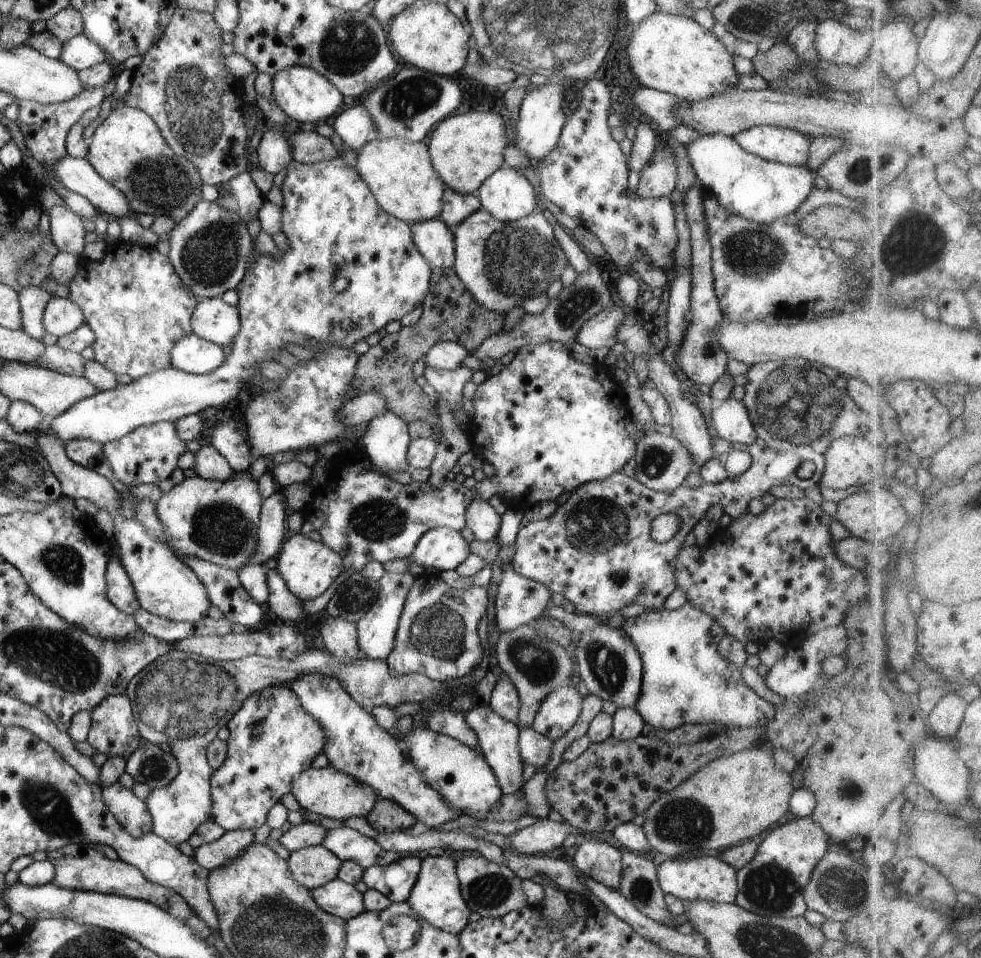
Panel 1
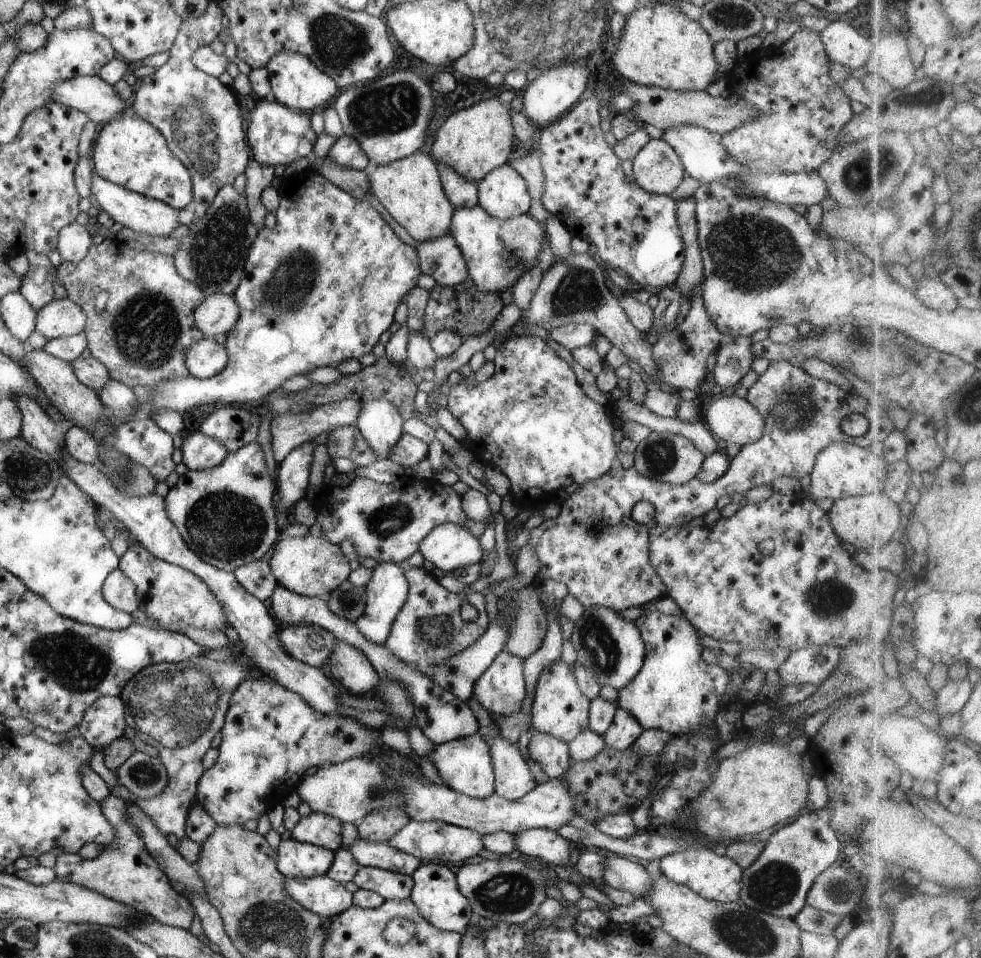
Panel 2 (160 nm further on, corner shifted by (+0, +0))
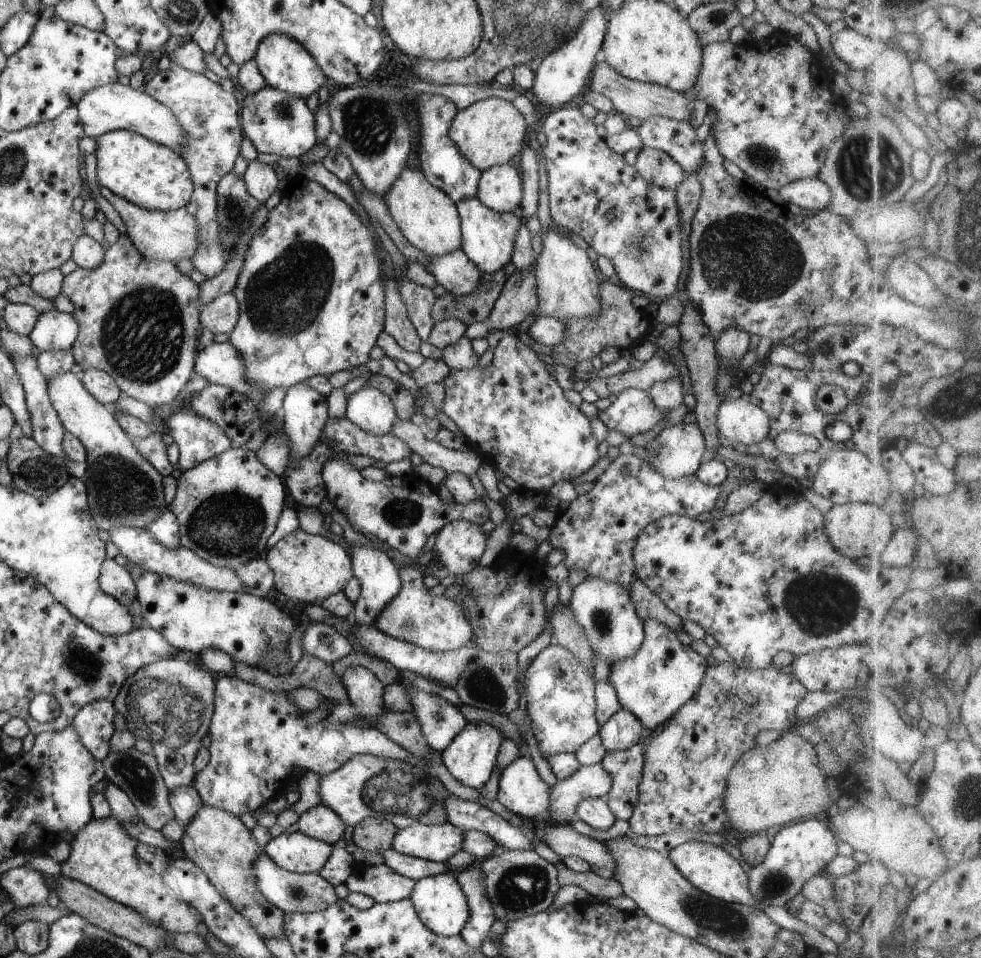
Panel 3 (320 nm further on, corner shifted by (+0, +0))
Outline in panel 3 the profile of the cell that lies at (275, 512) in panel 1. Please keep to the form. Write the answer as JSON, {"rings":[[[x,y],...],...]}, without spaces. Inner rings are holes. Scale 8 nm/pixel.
{"rings":[[[304,381],[287,388],[283,409],[283,432],[291,446],[290,461],[299,463],[311,453],[329,419],[327,397]]]}

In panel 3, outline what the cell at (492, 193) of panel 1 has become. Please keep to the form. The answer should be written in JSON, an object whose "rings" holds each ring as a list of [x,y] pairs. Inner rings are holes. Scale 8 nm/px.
{"rings":[[[509,163],[494,165],[481,172],[477,186],[480,202],[499,213],[514,213],[520,209],[523,197],[521,174]]]}

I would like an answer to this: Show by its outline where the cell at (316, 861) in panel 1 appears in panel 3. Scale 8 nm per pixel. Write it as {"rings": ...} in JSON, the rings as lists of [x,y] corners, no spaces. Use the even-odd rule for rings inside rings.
{"rings":[[[283,832],[271,838],[263,851],[278,867],[293,873],[317,873],[333,851],[331,844],[303,832]]]}

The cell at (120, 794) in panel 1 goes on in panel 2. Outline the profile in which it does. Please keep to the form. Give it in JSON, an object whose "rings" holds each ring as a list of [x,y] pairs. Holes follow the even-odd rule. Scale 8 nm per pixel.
{"rings":[[[111,793],[100,804],[102,815],[115,829],[115,847],[104,847],[96,858],[90,860],[82,858],[78,853],[59,854],[53,868],[56,879],[83,886],[116,902],[139,909],[162,924],[188,931],[194,922],[194,907],[188,897],[174,890],[167,876],[147,851],[137,828],[125,818],[125,801]]]}

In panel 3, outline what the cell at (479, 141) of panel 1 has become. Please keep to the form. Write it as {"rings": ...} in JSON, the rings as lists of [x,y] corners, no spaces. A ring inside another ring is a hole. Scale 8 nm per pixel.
{"rings":[[[499,97],[479,100],[465,109],[460,109],[448,131],[452,142],[476,168],[482,171],[508,163],[510,158],[528,144],[527,122],[511,101]]]}

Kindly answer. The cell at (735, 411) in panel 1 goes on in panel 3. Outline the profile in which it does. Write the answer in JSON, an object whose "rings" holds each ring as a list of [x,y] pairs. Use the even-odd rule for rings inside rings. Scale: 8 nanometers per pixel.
{"rings":[[[728,399],[717,410],[720,434],[739,447],[749,447],[764,440],[769,433],[768,413],[752,402]]]}

